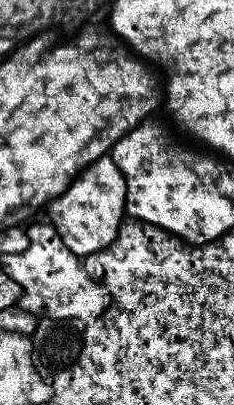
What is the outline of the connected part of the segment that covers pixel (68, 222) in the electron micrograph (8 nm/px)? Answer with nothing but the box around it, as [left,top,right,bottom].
[47,154,125,256]

